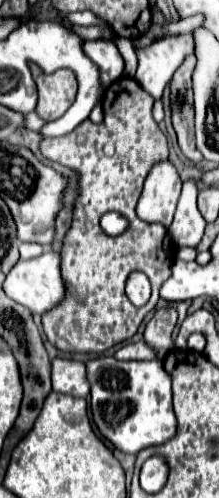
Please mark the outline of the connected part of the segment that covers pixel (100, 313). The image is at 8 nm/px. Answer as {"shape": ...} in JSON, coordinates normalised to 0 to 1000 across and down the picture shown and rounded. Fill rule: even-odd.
{"shape":[[[557,155],[502,171],[470,189],[475,243],[457,251],[429,251],[397,237],[374,245],[374,251],[356,251],[311,271],[283,271],[256,279],[247,275],[192,279],[192,287],[183,287],[183,303],[210,319],[265,323],[274,331],[311,331],[311,335],[347,339],[365,351],[365,392],[356,392],[347,420],[338,420],[338,444],[329,444],[320,464],[301,468],[292,496],[283,496],[283,556],[292,556],[311,592],[283,604],[283,616],[247,616],[247,624],[219,624],[192,637],[201,669],[210,669],[219,685],[265,705],[466,709],[466,705],[594,681],[630,665],[667,629],[708,618],[731,600],[731,572],[776,556],[776,532],[785,532],[795,512],[785,512],[785,504],[740,500],[740,480],[749,480],[758,460],[740,452],[648,448],[612,428],[612,416],[621,416],[621,404],[630,404],[630,392],[639,392],[639,380],[658,371],[676,343],[712,327],[767,319],[758,275],[694,235],[694,207],[703,207],[703,199],[685,191],[667,191],[667,183],[648,183],[648,175],[621,167],[612,157]],[[484,287],[521,287],[511,311],[484,307],[484,299],[475,299]],[[493,424],[530,424],[584,440],[584,460],[539,476],[484,472],[457,456],[457,436]],[[612,544],[676,552],[689,568],[689,596],[676,608],[648,616],[603,612],[594,600],[575,596],[575,584],[566,584],[584,552]]]}

